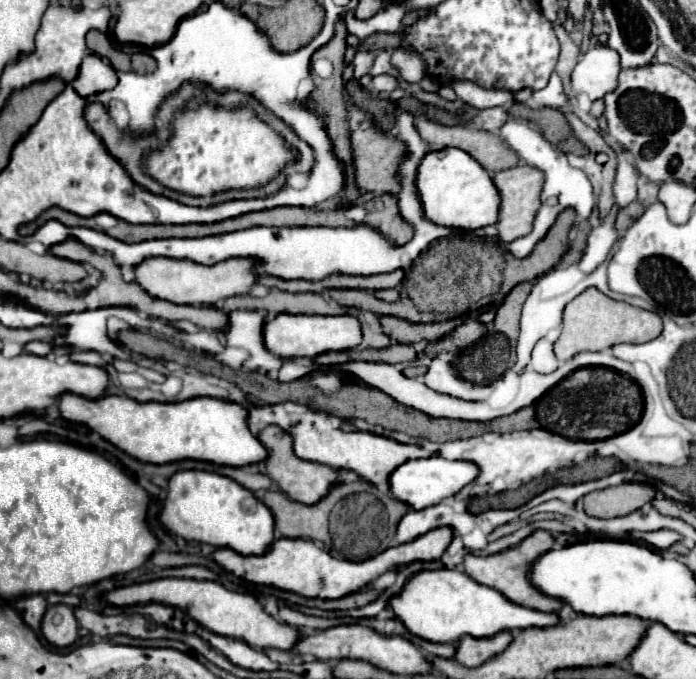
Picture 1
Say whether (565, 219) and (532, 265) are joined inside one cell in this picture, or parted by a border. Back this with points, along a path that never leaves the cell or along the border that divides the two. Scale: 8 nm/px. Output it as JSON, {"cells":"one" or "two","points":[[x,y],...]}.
{"cells":"one","points":[[554,243]]}

